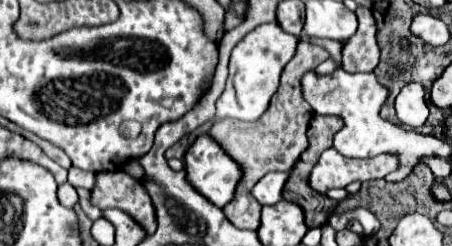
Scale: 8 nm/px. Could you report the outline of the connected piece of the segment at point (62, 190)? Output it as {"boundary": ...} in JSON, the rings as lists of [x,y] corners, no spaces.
{"boundary":[[[65,183],[65,185],[59,187],[57,197],[59,197],[59,203],[61,203],[63,207],[73,207],[73,205],[77,203],[77,191],[75,191],[73,185],[69,185],[69,183]]]}

